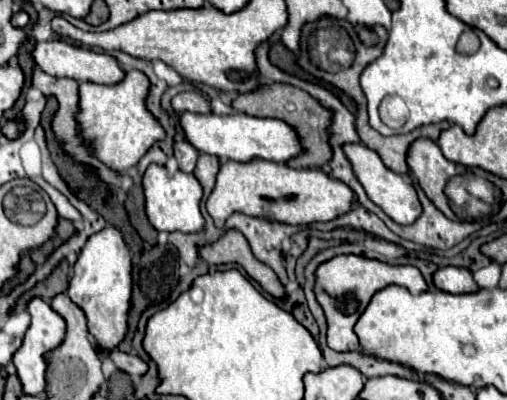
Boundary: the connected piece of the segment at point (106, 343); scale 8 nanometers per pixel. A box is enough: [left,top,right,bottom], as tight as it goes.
[68,225,132,353]

